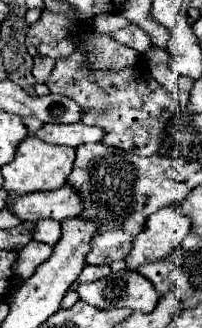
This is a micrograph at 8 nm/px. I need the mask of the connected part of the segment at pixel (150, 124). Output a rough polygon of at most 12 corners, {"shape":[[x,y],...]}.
{"shape":[[56,62],[48,88],[78,102],[102,144],[152,156],[178,102],[146,62],[92,72]]}

